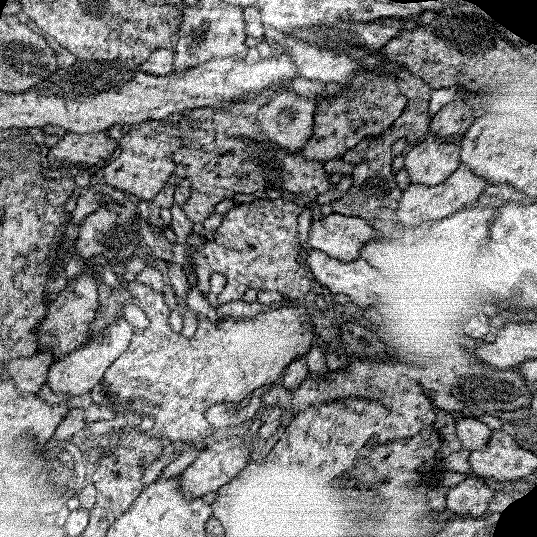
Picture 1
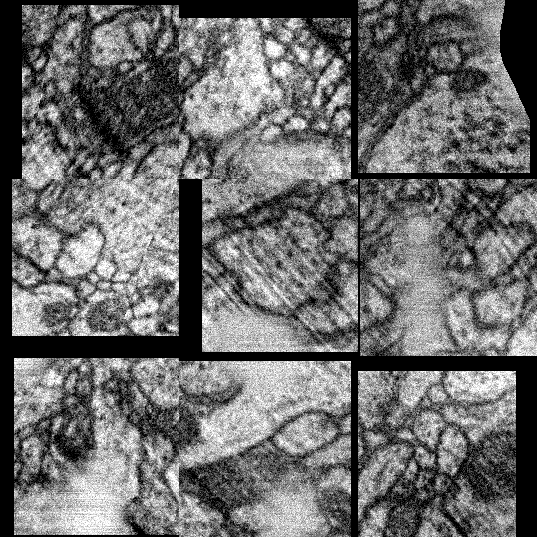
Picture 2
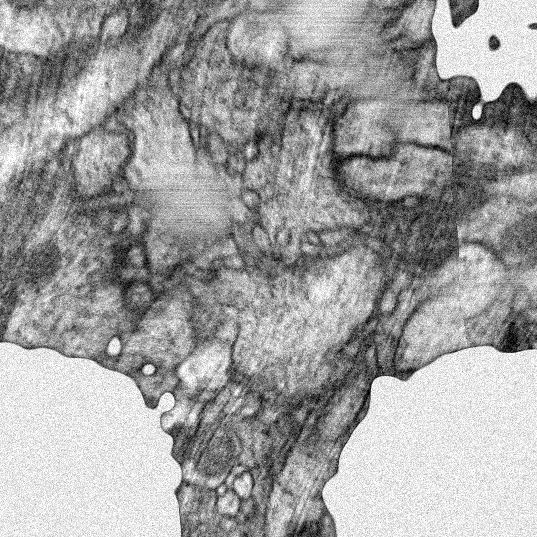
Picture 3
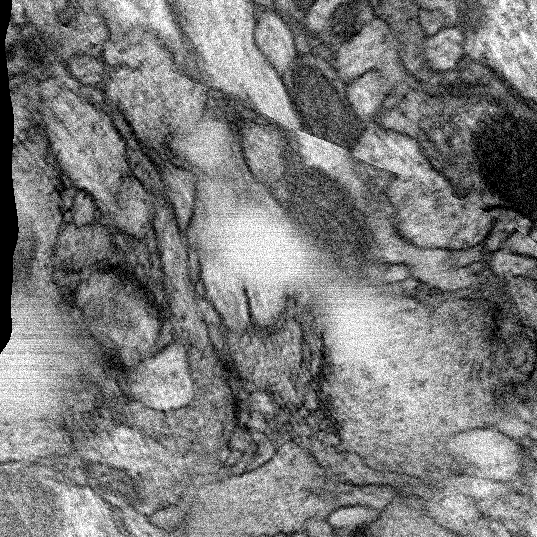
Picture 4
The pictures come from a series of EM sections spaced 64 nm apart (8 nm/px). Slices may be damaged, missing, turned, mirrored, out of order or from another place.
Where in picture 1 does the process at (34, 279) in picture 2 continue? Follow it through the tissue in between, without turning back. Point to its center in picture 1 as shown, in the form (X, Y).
(29, 376)

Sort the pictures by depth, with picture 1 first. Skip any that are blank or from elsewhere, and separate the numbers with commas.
1, 3, 4, 2

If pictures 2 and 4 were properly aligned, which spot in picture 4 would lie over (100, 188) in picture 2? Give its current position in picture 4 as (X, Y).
(408, 435)

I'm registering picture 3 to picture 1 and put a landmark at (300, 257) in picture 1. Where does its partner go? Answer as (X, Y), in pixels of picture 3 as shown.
(342, 175)

